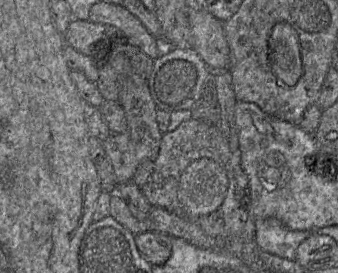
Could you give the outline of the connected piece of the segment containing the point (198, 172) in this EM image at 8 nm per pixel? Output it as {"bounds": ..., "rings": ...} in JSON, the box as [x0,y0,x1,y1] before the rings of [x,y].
{"bounds":[178,158,229,220],"rings":[[[200,158],[192,162],[182,173],[179,189],[178,200],[182,205],[182,215],[190,220],[195,220],[203,215],[215,211],[222,204],[229,180],[225,166],[214,159]]]}

